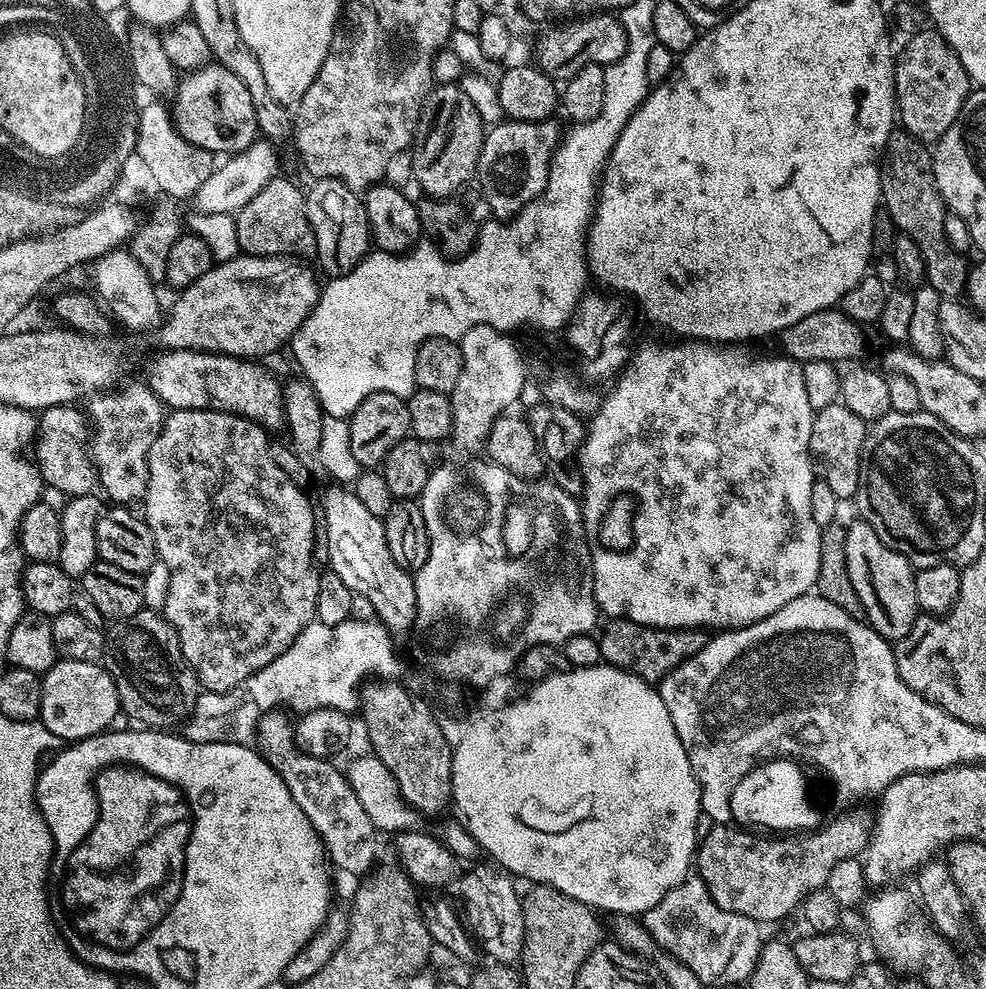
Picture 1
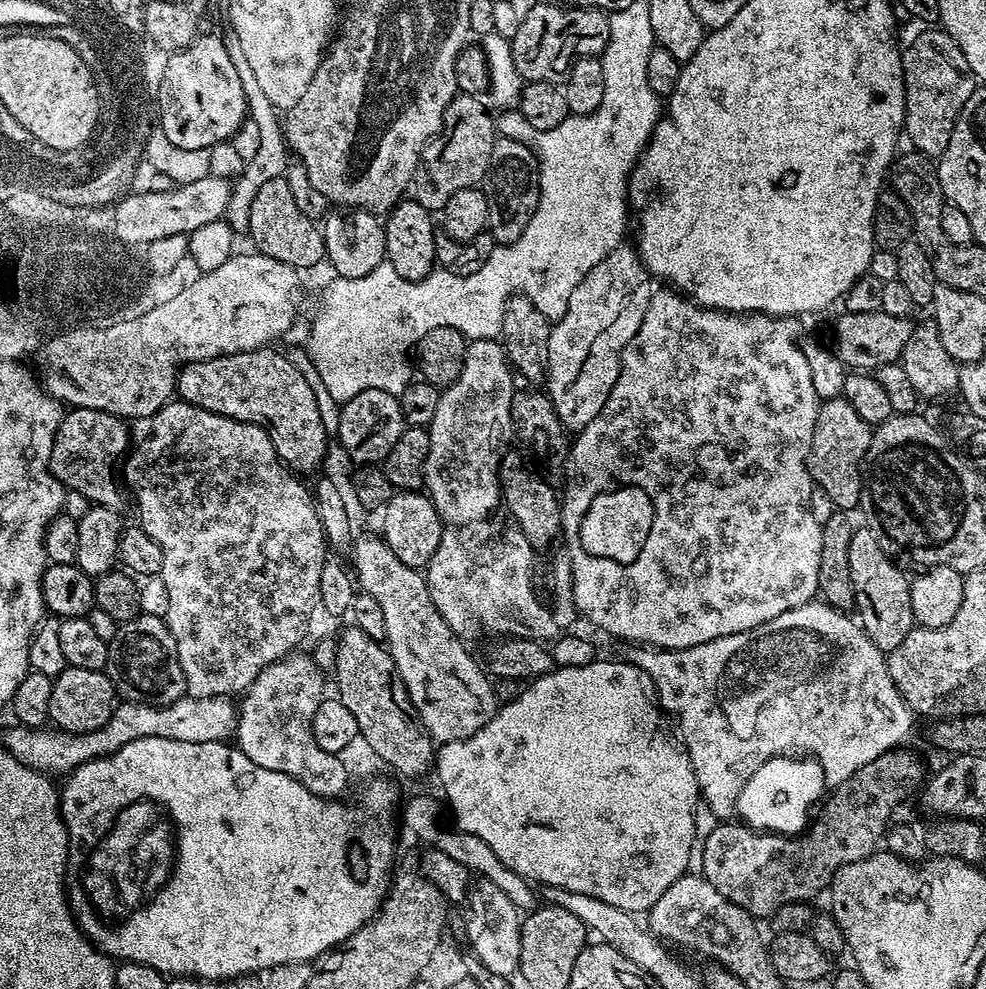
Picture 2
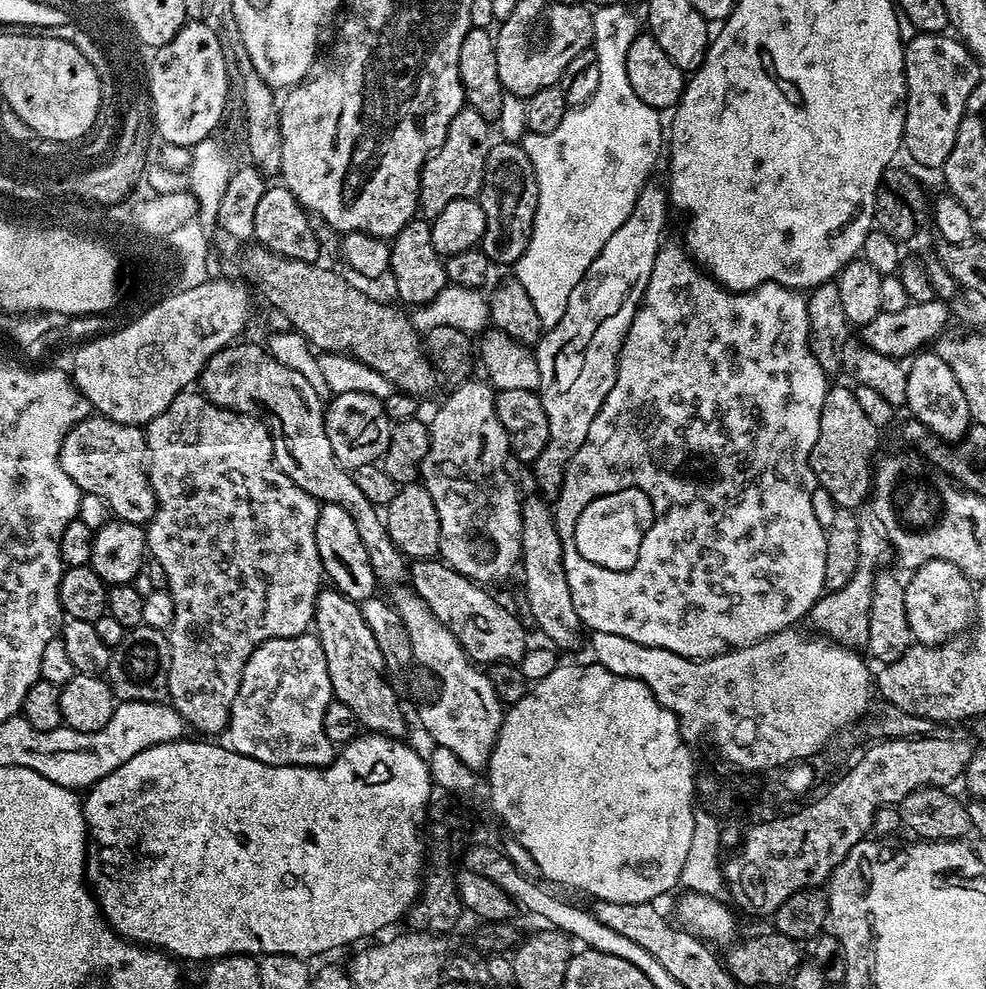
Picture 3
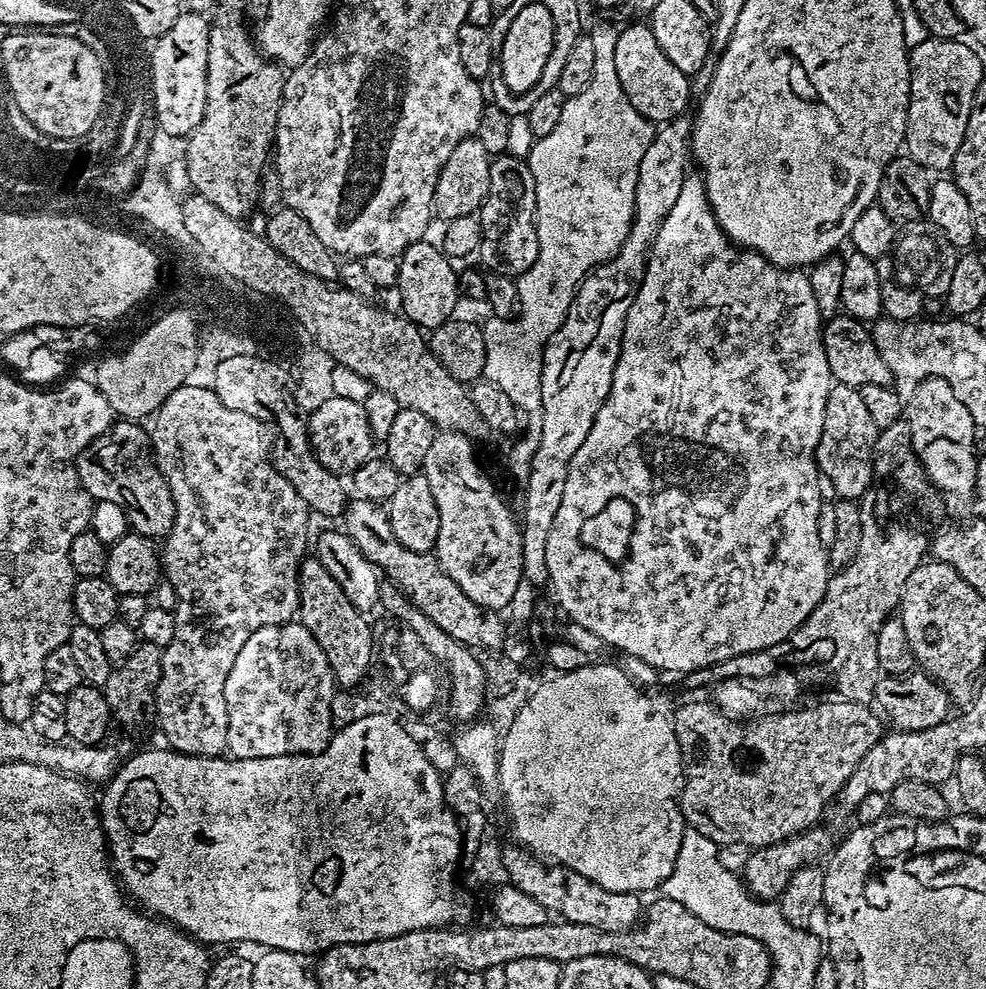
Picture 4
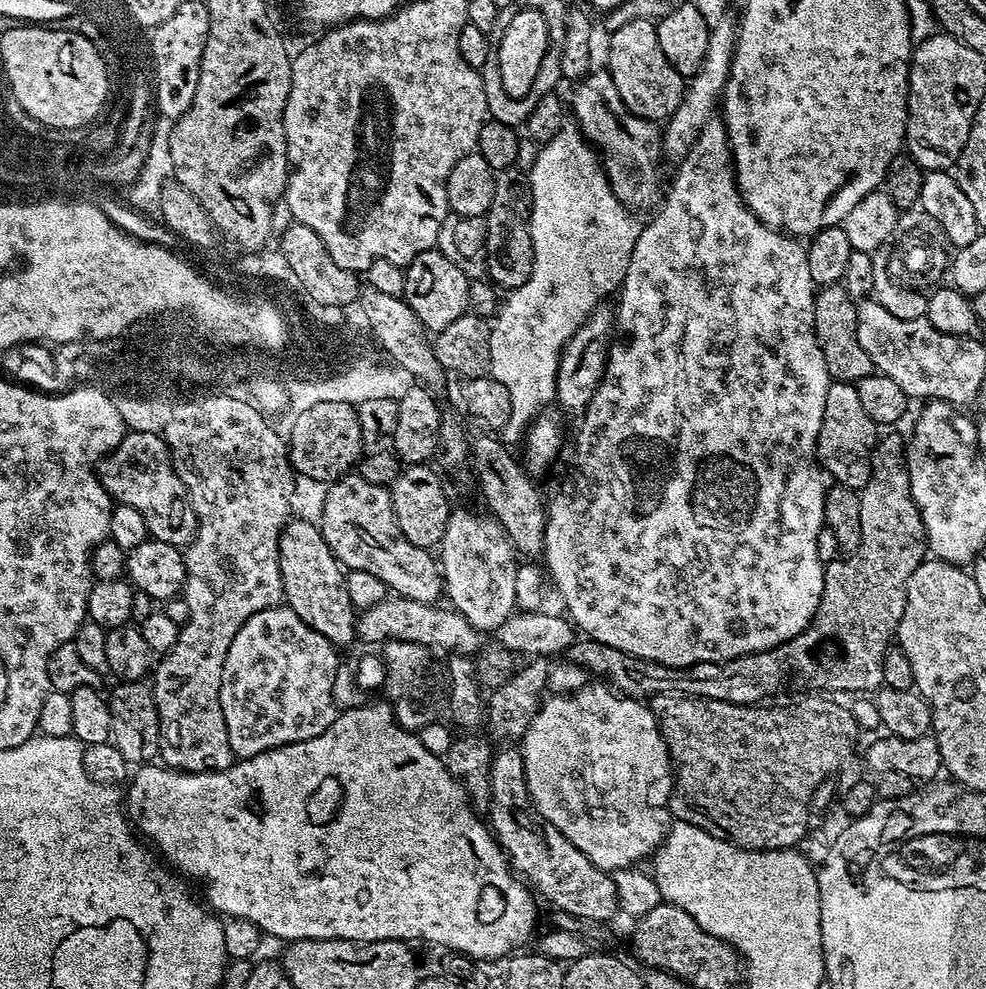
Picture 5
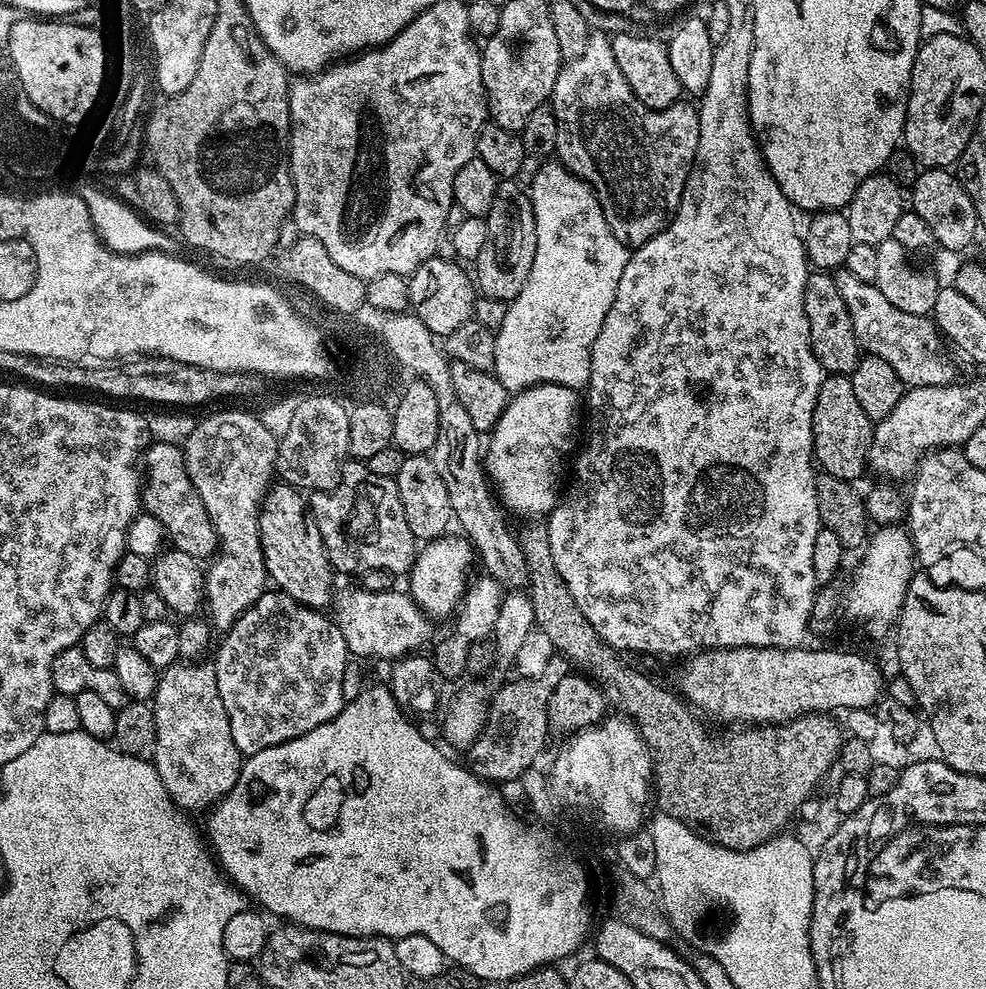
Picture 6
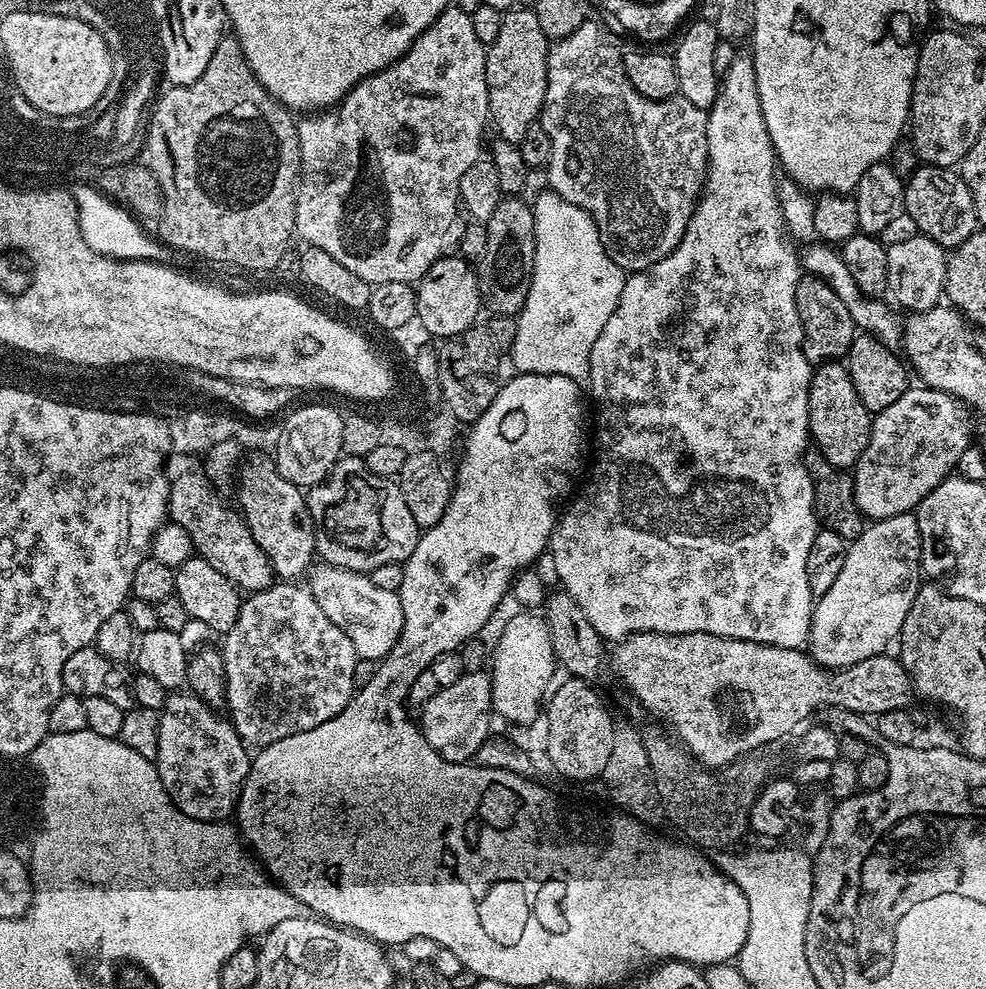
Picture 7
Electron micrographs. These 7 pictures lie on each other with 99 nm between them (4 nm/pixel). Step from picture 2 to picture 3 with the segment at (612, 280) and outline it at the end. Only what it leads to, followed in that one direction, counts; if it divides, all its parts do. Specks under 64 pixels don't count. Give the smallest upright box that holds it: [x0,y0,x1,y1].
[530,182,668,502]

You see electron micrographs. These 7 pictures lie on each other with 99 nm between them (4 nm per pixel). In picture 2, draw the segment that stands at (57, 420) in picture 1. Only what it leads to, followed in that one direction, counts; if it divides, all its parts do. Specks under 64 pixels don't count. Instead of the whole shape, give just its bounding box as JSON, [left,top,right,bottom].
[46,408,129,509]

